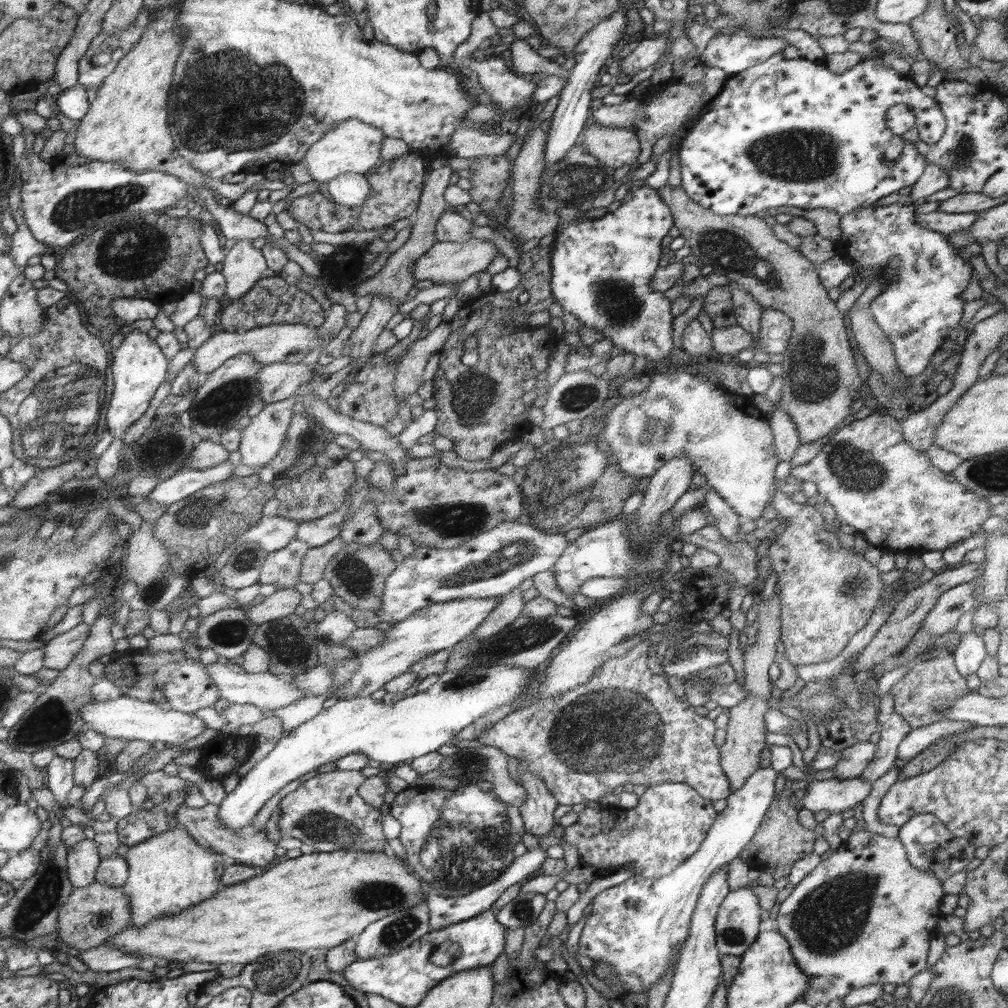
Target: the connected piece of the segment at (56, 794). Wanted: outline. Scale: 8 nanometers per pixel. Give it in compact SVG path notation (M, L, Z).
M55 756L47 767L48 784L46 786L52 793L54 801L65 810L71 806L68 802L68 794L74 786L74 761Z

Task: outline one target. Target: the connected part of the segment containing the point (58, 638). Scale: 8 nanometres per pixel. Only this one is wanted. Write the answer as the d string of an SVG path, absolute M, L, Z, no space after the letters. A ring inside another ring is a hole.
M82 621L78 626L56 635L44 645L44 666L49 669L64 670L82 650L90 625Z

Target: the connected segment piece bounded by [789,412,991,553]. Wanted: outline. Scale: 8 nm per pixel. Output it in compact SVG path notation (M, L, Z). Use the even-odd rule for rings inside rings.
M876 412L870 413L864 419L847 421L841 426L841 429L828 441L822 450L811 461L806 464L797 465L791 468L789 476L795 476L800 480L814 482L817 486L817 492L825 497L834 508L837 514L837 523L846 522L854 528L858 535L864 536L867 542L878 548L888 548L891 550L898 550L899 552L924 552L929 550L940 550L943 552L946 548L966 540L971 536L976 536L974 533L982 528L982 523L990 516L990 503L985 501L986 496L976 494L962 486L952 473L945 473L938 470L929 459L925 452L914 450L912 446L903 438L901 422L892 418L891 416L878 414Z

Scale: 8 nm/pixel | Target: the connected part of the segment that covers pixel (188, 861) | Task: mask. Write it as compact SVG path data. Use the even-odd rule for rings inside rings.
M182 824L130 847L124 858L129 875L121 889L130 901L132 926L146 926L156 919L181 914L225 887L220 884L220 876L225 871L222 856L200 847Z

